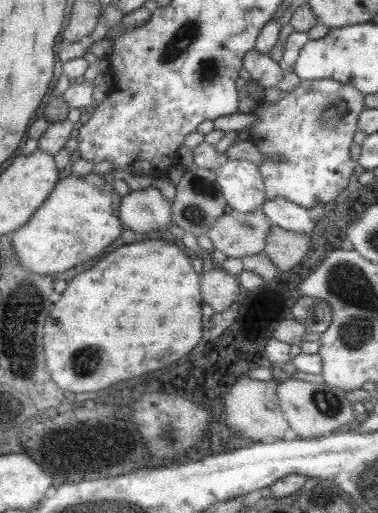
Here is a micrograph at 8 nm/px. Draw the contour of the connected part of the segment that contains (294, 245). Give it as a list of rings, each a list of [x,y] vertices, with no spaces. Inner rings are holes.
[[[272,226],[265,237],[263,252],[279,269],[281,275],[289,275],[292,267],[298,265],[302,257],[305,258],[308,246],[308,234]]]

